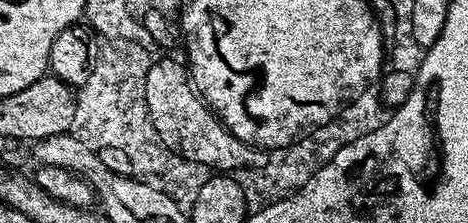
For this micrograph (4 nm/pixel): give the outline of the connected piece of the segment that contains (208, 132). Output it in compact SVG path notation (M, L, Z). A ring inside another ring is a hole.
M163 58L160 62L150 63L145 76L145 104L164 147L187 160L197 160L197 164L207 162L212 172L219 166L251 166L251 162L263 162L263 158L255 154L255 146L237 140L237 136L220 122L215 111L192 86L188 67L179 62Z

